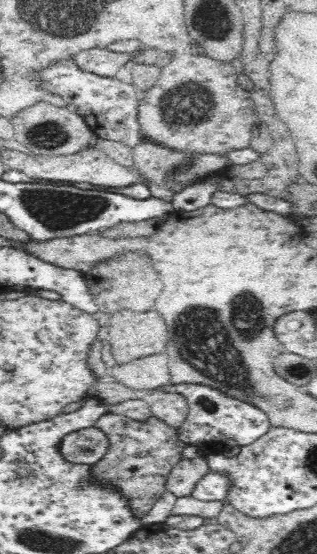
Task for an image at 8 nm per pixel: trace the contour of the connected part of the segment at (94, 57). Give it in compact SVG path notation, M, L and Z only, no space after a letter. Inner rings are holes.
M85 49L74 57L74 63L81 70L93 73L111 80L115 74L128 62L132 56L128 53L114 52L111 49Z

